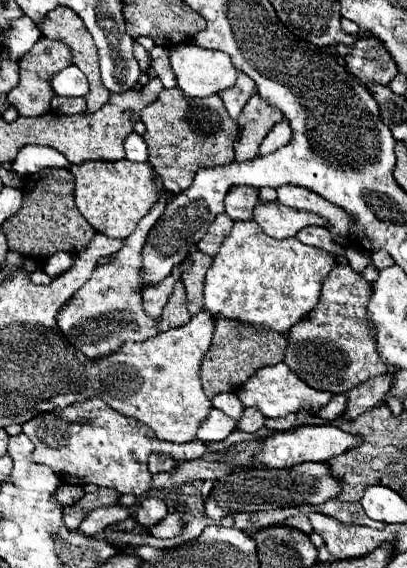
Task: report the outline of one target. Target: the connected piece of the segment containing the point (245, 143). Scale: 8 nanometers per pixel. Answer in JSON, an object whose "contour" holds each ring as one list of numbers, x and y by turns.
{"contour":[[253,95,237,121,241,133,235,141,235,161,241,163,255,159,259,155,261,141,265,139,269,129,281,119,283,119,281,111,269,107,259,95]]}

